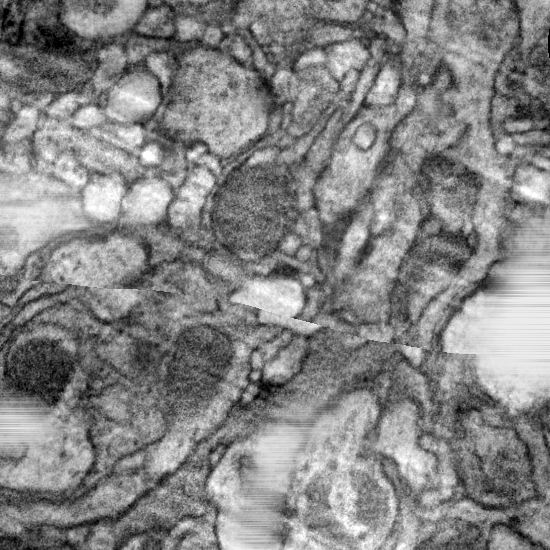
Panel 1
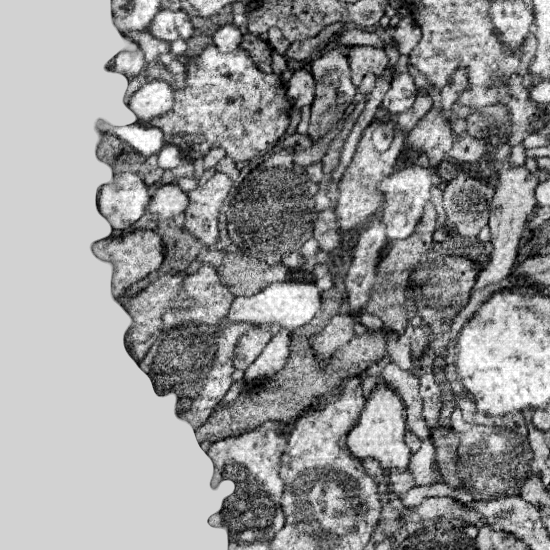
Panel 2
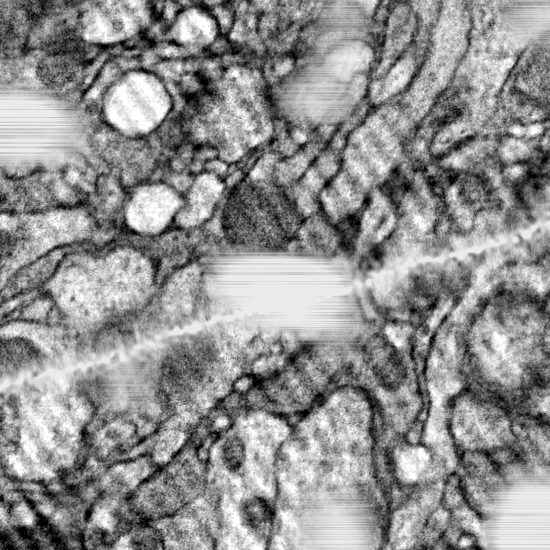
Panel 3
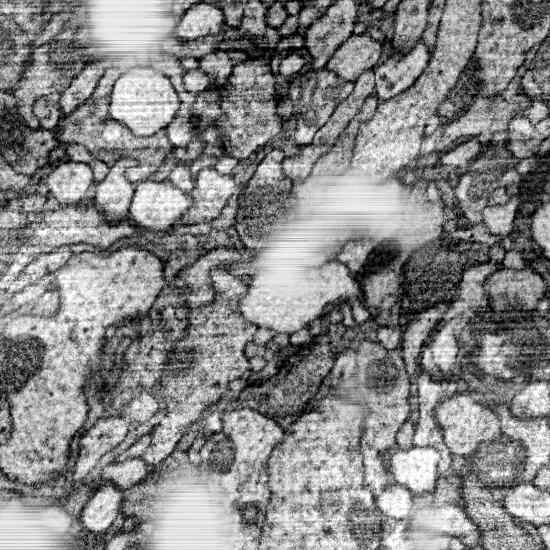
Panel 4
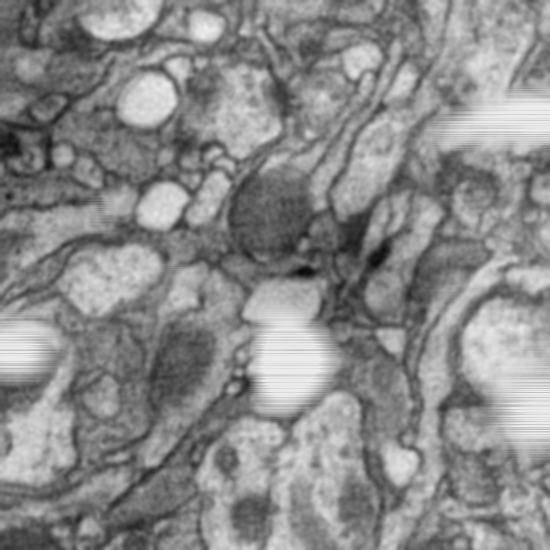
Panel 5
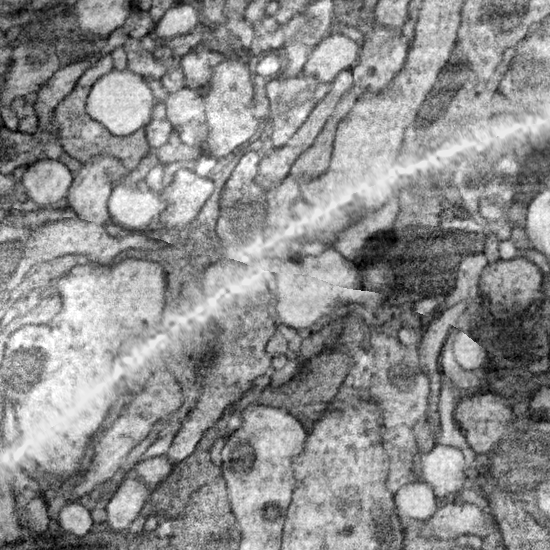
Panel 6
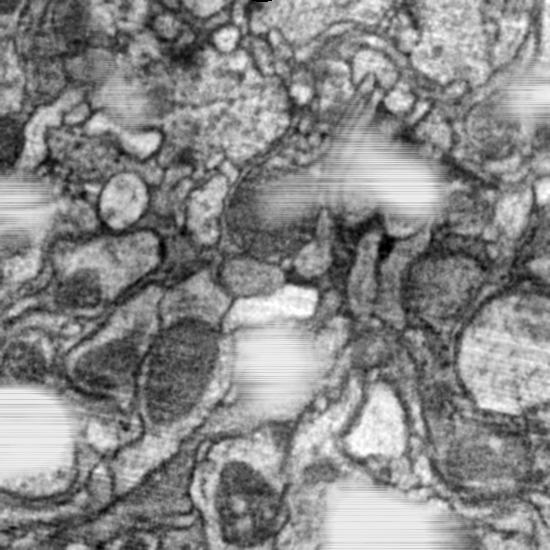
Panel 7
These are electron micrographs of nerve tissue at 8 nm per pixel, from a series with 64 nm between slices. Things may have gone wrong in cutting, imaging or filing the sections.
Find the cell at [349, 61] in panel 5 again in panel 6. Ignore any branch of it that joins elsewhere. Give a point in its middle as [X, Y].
[332, 55]

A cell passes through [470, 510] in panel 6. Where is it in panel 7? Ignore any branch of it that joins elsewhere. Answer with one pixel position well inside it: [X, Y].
[512, 549]

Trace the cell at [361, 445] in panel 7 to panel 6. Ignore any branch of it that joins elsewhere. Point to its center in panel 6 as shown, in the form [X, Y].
[445, 468]

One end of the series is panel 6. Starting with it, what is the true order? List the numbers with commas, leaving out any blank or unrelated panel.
6, 4, 3, 5, 1, 2, 7

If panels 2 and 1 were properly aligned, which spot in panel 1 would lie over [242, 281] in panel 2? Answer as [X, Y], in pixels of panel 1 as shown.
[225, 278]

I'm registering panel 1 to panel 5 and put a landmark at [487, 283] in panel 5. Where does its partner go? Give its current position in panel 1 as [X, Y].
[470, 280]

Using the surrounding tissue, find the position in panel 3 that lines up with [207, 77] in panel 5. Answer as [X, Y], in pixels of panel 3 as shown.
[199, 80]

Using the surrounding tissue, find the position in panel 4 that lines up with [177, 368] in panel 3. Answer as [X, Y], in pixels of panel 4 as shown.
[169, 372]

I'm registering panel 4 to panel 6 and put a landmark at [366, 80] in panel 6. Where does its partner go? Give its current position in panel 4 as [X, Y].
[388, 79]

